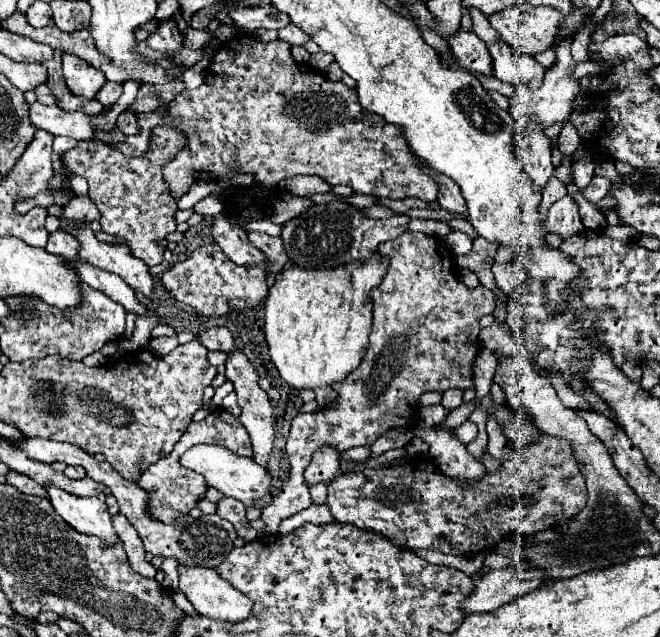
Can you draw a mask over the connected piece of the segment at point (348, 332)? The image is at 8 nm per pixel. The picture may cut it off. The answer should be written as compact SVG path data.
M372 253L366 261L338 265L334 269L302 269L290 265L278 273L270 289L266 309L266 341L280 377L300 389L316 389L342 381L362 361L372 327L368 293L382 281L386 257Z

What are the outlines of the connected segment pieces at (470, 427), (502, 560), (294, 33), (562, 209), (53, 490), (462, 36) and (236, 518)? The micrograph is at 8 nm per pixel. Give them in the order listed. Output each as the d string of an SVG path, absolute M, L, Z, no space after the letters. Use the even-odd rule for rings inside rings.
M466 421L466 423L462 423L460 427L456 427L452 433L454 433L454 437L456 437L456 439L460 439L462 443L470 443L470 441L474 441L474 439L476 439L478 429L476 429L476 425L474 425L474 423Z
M490 553L486 559L484 559L484 565L490 567L490 569L502 569L502 567L508 567L510 559L504 557L504 555L498 555L498 553Z
M290 23L290 25L282 27L282 29L278 29L278 39L286 41L286 43L290 43L290 45L304 45L306 41L310 41L310 35L302 33L296 25Z
M566 195L552 205L550 215L544 221L544 229L548 233L562 235L562 239L568 239L578 231L584 231L584 225L580 221L580 213L578 213L578 205L576 205L574 197Z
M48 485L46 489L48 489L50 503L56 509L56 513L68 525L72 525L78 533L94 535L94 537L106 541L108 545L118 543L118 533L112 525L112 517L108 513L106 503L102 503L96 497L70 495L54 485Z
M460 29L454 37L448 39L448 45L462 69L492 77L492 57L476 33Z
M222 497L218 501L218 511L216 511L222 519L230 521L236 529L236 533L244 541L255 541L259 537L259 533L250 527L248 519L246 519L246 507L244 503L240 503L238 499L230 499L230 497Z

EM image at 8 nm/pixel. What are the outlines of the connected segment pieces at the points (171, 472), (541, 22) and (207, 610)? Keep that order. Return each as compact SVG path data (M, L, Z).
M170 453L168 457L160 459L158 463L150 465L146 471L142 471L142 475L138 479L138 487L148 493L150 517L154 517L156 521L162 521L162 523L172 523L178 517L186 515L190 509L194 509L200 499L204 499L206 481L202 475L196 475L196 473L184 469L182 465L178 465L176 461L172 461L172 453Z
M518 3L506 11L494 13L488 17L488 23L492 25L492 29L496 29L496 33L500 35L500 39L504 43L508 43L512 49L526 53L526 55L536 55L540 51L546 51L548 47L554 45L556 41L556 33L560 29L564 15L558 13L556 9L550 7L534 7L530 3Z
M178 565L178 575L180 575L180 591L184 591L186 599L194 605L194 609L200 615L220 619L220 621L242 621L250 615L252 611L252 601L234 589L226 579L222 579L216 569L206 569L206 567L186 567Z

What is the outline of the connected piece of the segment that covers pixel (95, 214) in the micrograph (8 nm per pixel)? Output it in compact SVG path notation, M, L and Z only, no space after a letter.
M74 196L62 210L68 219L86 220L88 222L100 220L100 213L96 205L88 196Z

